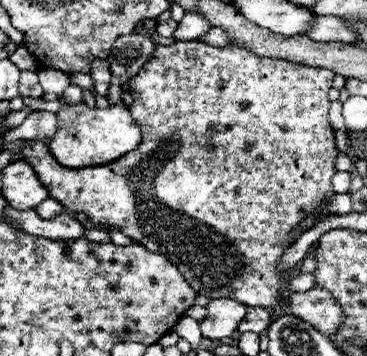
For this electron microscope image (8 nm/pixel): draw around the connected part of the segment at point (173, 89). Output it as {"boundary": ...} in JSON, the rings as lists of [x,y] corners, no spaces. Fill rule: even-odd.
{"boundary":[[[174,42],[170,46],[158,46],[154,50],[154,56],[148,64],[144,64],[142,72],[132,80],[132,96],[134,102],[130,106],[132,118],[142,126],[142,142],[138,144],[136,150],[128,152],[120,160],[114,160],[112,164],[104,166],[92,166],[92,168],[64,168],[62,164],[56,162],[56,158],[50,154],[48,146],[40,140],[30,140],[20,146],[22,158],[34,168],[38,180],[46,186],[48,194],[56,198],[62,206],[66,206],[72,212],[84,212],[94,226],[106,228],[106,230],[120,230],[138,244],[146,246],[148,250],[166,256],[172,260],[172,264],[180,270],[180,274],[188,280],[188,284],[198,292],[208,298],[232,298],[236,302],[242,302],[246,306],[262,306],[262,308],[278,308],[284,304],[282,300],[282,288],[288,284],[284,276],[278,274],[276,264],[284,250],[290,246],[286,242],[288,232],[298,226],[300,220],[304,220],[308,214],[322,210],[324,196],[332,194],[332,176],[336,174],[334,168],[334,158],[338,154],[336,142],[334,142],[334,128],[330,126],[328,120],[328,110],[330,110],[330,100],[328,100],[328,90],[332,88],[332,78],[334,74],[324,68],[312,68],[288,60],[274,60],[274,58],[260,58],[254,52],[248,52],[246,48],[240,48],[236,44],[218,48],[210,46],[204,42]],[[208,146],[220,148],[218,154],[210,154]]]}

